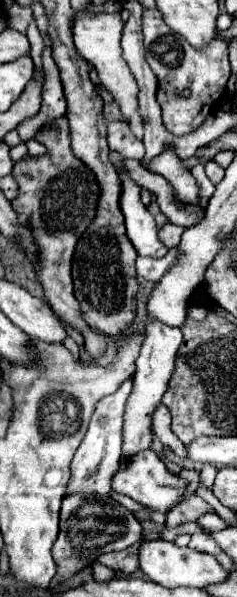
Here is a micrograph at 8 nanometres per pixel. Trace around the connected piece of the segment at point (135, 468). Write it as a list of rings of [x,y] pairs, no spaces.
[[[149,449],[149,451],[141,451],[137,455],[131,455],[129,459],[125,459],[125,463],[121,463],[117,473],[113,475],[111,487],[117,493],[129,495],[131,499],[139,501],[141,505],[147,505],[147,507],[153,507],[153,509],[159,509],[161,513],[165,513],[171,505],[175,505],[183,499],[185,481],[179,475],[169,473],[167,467],[163,465],[163,461]]]

